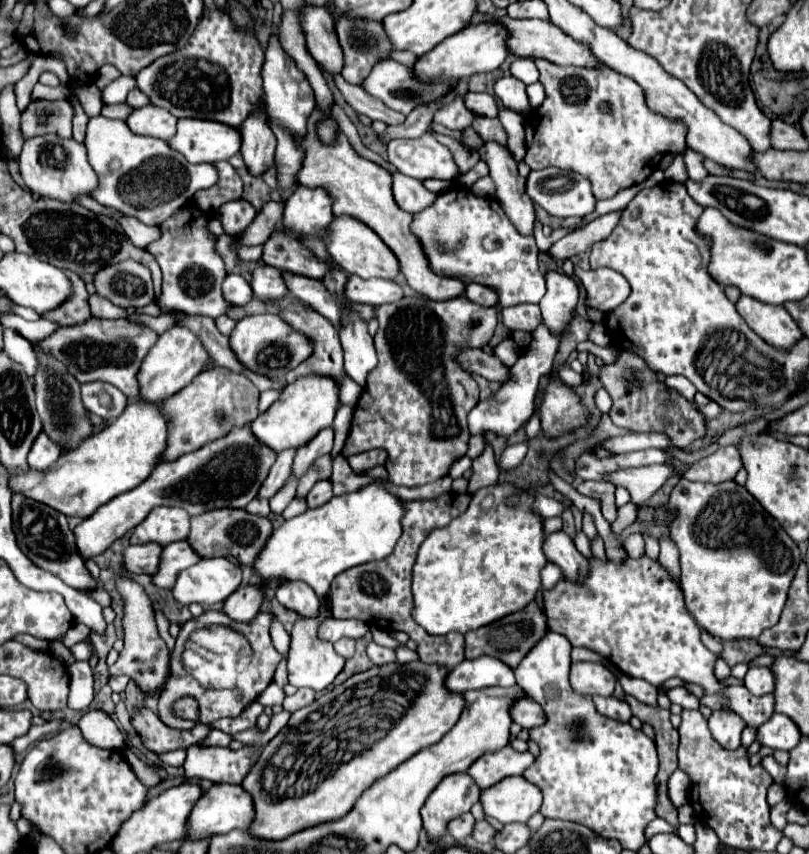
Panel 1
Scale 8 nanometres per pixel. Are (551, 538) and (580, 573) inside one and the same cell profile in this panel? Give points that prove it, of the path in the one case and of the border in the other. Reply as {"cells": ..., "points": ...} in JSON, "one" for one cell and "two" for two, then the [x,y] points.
{"cells":"one","points":[[582,564]]}

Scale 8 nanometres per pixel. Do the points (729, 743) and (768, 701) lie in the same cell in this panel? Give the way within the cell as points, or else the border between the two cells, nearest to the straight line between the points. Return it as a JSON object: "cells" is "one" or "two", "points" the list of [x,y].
{"cells":"two","points":[[712,710],[732,710],[734,711],[734,713],[737,713],[740,717],[742,717],[742,719],[746,721],[747,725]]}

